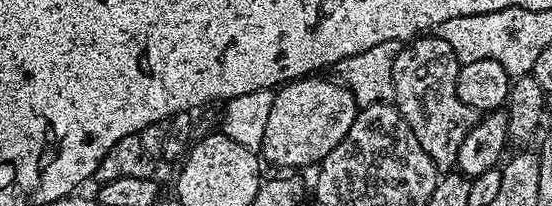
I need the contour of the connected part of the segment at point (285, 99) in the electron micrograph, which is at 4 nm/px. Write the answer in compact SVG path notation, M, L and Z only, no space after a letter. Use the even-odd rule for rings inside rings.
M306 76L286 82L276 91L267 124L261 130L260 157L273 166L313 166L316 167L347 136L351 124L357 118L358 105L353 93L340 81L332 82L325 76Z

